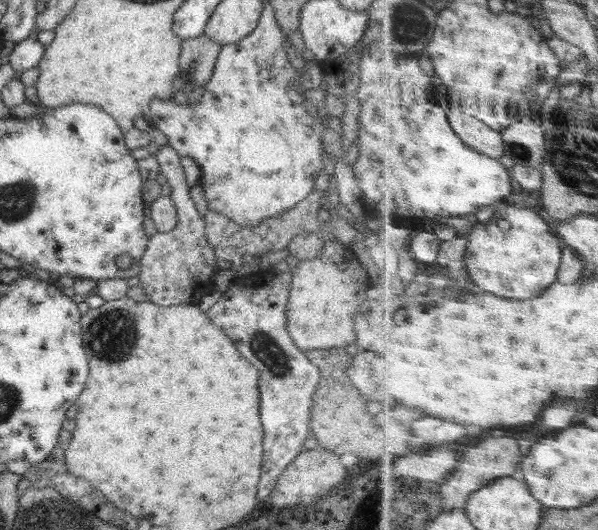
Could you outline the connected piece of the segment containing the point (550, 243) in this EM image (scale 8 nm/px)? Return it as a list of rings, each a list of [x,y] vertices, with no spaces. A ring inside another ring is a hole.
[[[499,208],[498,214],[486,224],[478,223],[468,236],[469,248],[464,264],[470,270],[470,278],[485,291],[505,298],[527,300],[545,293],[558,281],[563,248],[561,238],[553,232],[537,212],[527,208],[509,208],[505,212]],[[498,215],[510,222],[508,230],[499,224]]]

